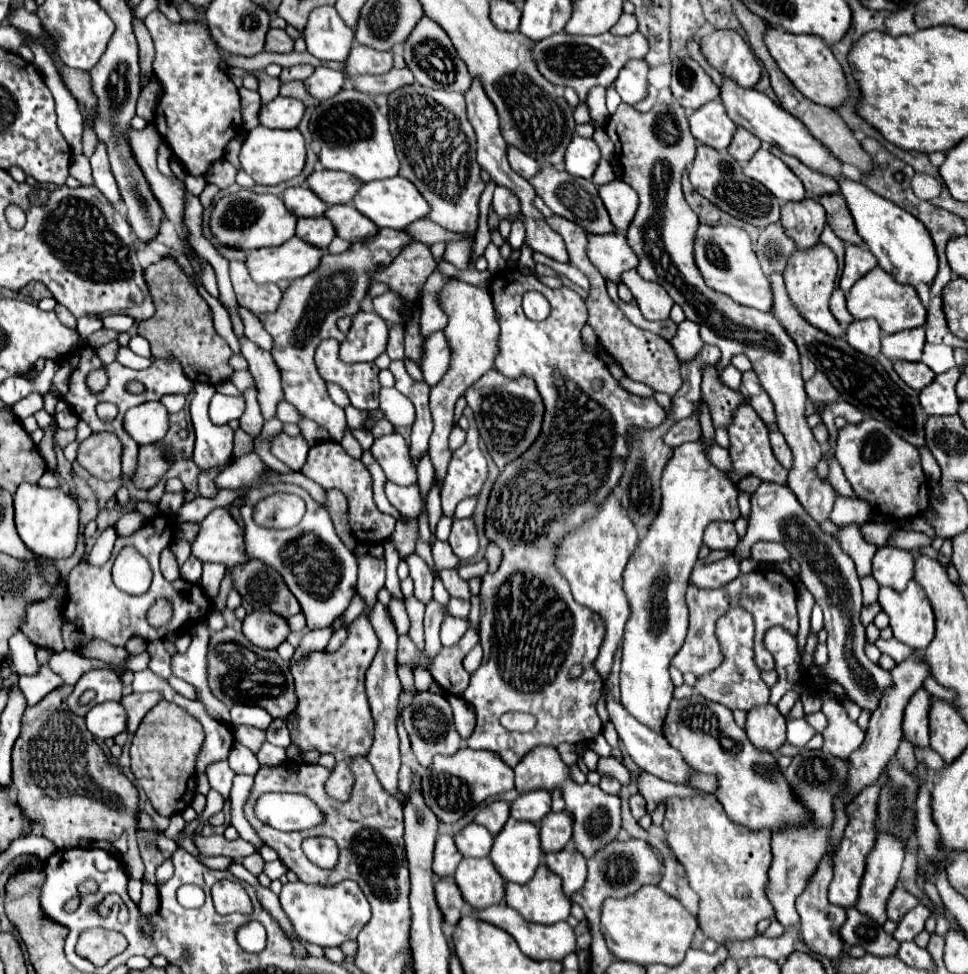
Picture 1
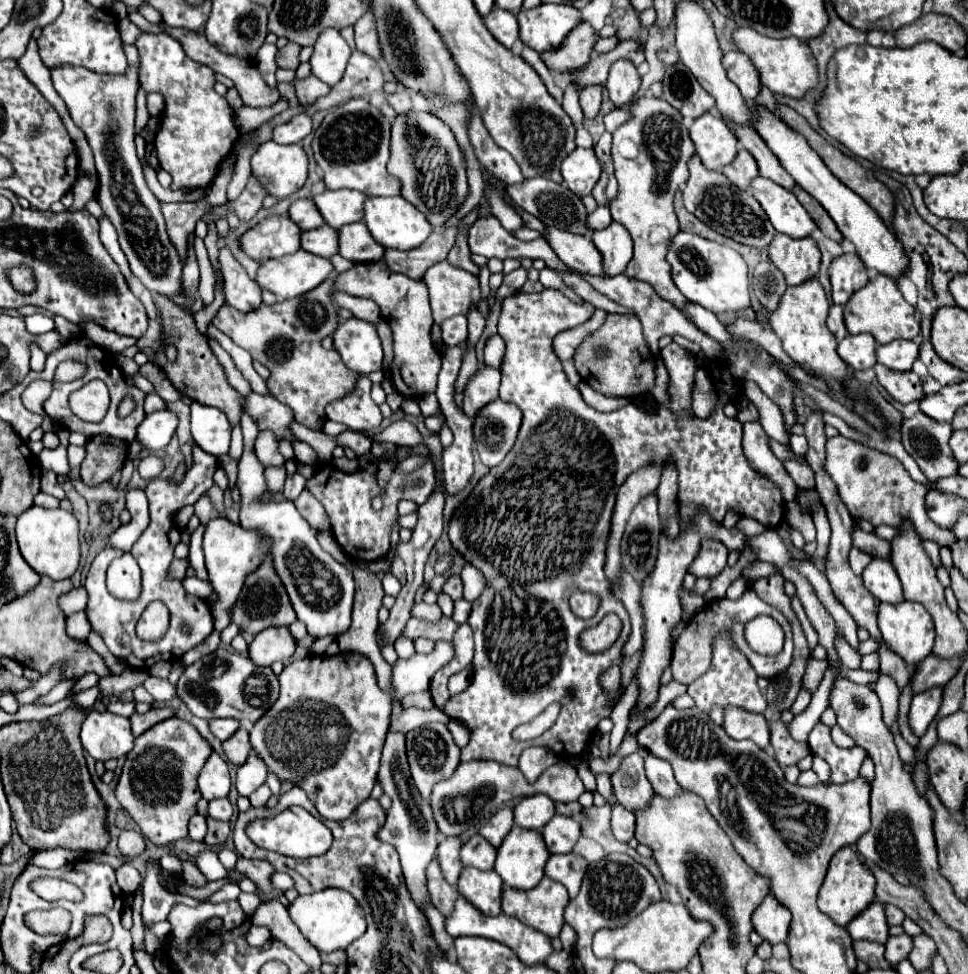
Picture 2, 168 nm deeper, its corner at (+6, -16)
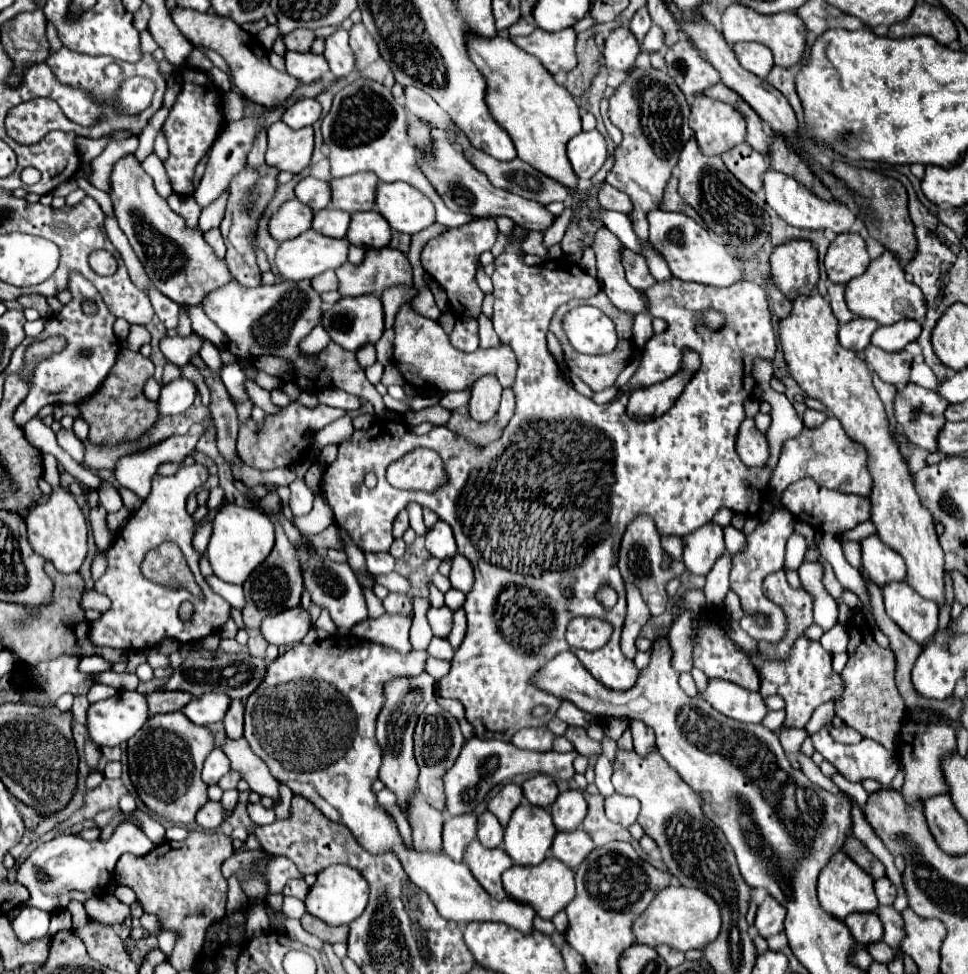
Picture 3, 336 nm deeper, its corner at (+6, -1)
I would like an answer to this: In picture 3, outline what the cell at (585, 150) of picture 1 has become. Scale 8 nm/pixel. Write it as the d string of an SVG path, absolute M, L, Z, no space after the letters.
M593 129L589 133L581 131L567 145L569 161L579 179L591 179L607 159L607 143L605 137Z

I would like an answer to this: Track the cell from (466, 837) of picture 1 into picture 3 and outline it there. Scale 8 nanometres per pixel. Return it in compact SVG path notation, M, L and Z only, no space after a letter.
M485 811L485 813L479 817L477 839L479 839L485 847L493 849L493 847L499 847L499 845L503 843L503 835L505 835L505 829L501 827L499 819L497 819L493 813Z

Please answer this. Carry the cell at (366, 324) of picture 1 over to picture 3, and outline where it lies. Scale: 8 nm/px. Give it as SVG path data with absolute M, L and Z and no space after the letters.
M361 295L361 297L343 297L339 299L331 309L323 313L321 319L325 331L329 333L331 341L341 345L347 351L355 351L365 343L377 343L379 337L383 335L383 305L381 297L371 297L371 295Z

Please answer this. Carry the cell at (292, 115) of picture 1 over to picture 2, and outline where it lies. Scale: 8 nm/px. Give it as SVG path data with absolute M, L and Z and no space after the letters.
M307 114L293 116L287 124L275 126L273 142L277 144L297 144L311 132L311 118Z

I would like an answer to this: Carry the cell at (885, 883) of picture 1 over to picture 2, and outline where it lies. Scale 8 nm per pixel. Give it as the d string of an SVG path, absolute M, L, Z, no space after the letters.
M873 900L871 906L867 906L851 924L845 926L853 940L873 940L879 944L885 944L887 934L887 922L885 922L885 904L879 900Z

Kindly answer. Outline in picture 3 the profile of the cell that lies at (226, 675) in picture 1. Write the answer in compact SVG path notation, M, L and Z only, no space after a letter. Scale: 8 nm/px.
M189 653L183 665L175 669L169 681L163 683L157 691L189 691L193 697L199 697L209 691L221 691L231 699L247 699L259 687L263 677L265 677L265 663L259 657L221 653L215 659L203 659L197 653Z

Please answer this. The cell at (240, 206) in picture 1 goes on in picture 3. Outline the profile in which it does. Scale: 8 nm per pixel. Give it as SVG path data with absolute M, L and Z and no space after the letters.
M291 199L281 205L281 209L271 217L269 231L277 241L293 239L307 229L311 229L313 209L303 205L299 199Z

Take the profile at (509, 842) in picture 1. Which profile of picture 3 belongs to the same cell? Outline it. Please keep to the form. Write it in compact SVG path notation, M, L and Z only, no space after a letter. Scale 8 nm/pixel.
M521 803L505 827L503 849L517 865L539 865L549 855L555 835L557 829L547 809Z

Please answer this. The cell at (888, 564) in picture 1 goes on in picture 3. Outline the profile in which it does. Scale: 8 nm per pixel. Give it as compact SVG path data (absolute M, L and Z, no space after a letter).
M877 535L865 537L861 543L861 561L863 569L871 577L873 583L879 587L891 583L891 581L903 581L905 579L905 561L899 553L889 549Z

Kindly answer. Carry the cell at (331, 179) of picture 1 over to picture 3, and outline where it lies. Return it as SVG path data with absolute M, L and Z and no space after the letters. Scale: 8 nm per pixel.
M357 173L331 181L333 189L333 207L343 209L347 213L369 211L375 205L375 189L379 179L375 173Z

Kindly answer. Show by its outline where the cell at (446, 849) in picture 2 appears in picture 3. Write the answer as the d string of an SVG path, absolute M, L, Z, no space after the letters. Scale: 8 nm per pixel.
M473 813L447 817L443 823L443 851L453 859L461 861L465 847L477 837L477 817Z

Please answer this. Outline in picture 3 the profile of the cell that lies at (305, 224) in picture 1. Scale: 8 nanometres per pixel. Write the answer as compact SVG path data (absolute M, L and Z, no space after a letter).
M325 207L325 209L321 209L321 211L315 213L313 229L319 231L319 233L323 233L323 235L341 239L341 237L347 235L349 221L351 221L351 215L347 211L339 211L339 209L333 209L333 207Z

